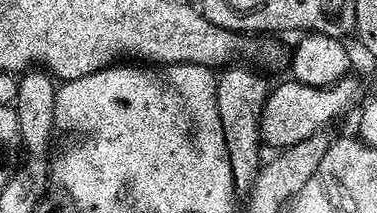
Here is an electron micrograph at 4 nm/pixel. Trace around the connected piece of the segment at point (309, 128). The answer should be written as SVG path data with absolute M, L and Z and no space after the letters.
M346 75L339 78L333 85L313 87L307 83L299 83L286 79L282 85L274 84L269 90L261 108L261 139L266 146L274 145L274 150L280 151L290 145L302 141L320 132L340 113L358 104L357 96L361 93L361 85Z

